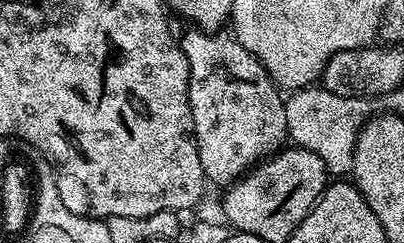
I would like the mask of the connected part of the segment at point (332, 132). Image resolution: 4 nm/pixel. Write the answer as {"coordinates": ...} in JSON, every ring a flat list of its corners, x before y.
{"coordinates":[[311,84,295,90,285,99,286,132,295,147,316,152,324,160,327,171,334,176,346,176,354,168,354,149,358,133,367,120,368,106,365,98,345,98]]}

